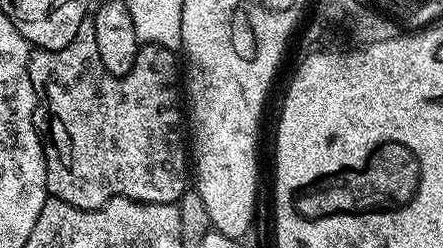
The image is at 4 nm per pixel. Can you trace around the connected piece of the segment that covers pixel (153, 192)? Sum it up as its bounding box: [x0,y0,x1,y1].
[28,18,190,212]

